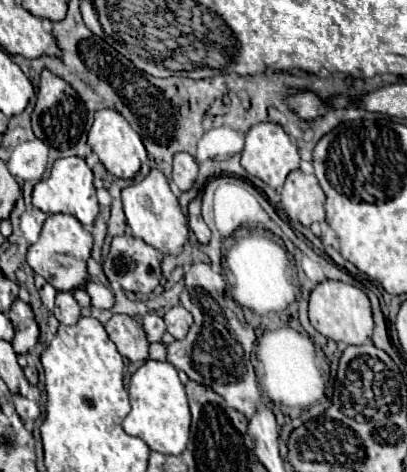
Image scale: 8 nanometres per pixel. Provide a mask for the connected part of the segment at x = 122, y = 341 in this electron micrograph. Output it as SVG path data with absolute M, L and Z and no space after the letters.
M113 315L105 323L105 329L107 329L111 341L117 345L117 349L123 357L127 357L129 361L147 359L149 343L147 343L147 337L145 337L141 325L133 317Z

